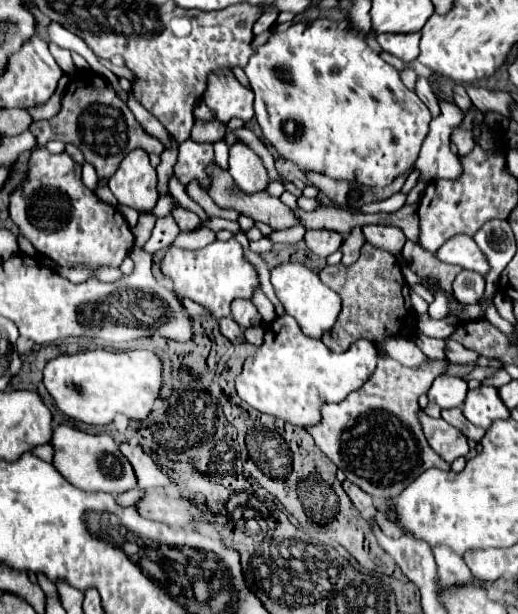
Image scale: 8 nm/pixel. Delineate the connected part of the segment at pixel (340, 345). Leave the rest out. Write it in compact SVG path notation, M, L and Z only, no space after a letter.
M366 242L358 262L342 268L324 268L318 276L328 288L332 288L342 298L342 312L338 314L336 324L322 336L322 342L332 352L344 352L352 342L360 338L368 338L376 344L388 336L410 336L414 332L414 310L410 310L408 284L392 254L378 250L376 246Z

